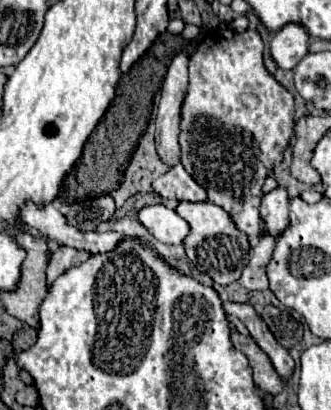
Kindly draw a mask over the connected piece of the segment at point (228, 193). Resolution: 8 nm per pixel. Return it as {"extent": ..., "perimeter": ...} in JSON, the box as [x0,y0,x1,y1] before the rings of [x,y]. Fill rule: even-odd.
{"extent":[179,28,293,246],"perimeter":[[[225,28],[203,40],[189,60],[189,90],[183,102],[179,136],[181,164],[191,174],[191,178],[207,190],[209,202],[225,208],[233,216],[237,228],[247,232],[251,246],[257,246],[261,240],[261,186],[271,170],[281,164],[283,150],[293,136],[293,126],[293,96],[265,70],[263,42],[257,32],[235,32]]]}

